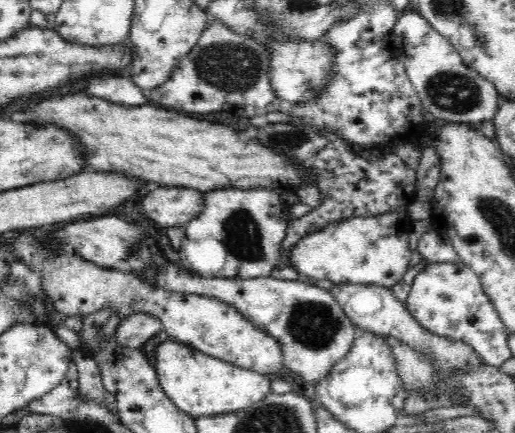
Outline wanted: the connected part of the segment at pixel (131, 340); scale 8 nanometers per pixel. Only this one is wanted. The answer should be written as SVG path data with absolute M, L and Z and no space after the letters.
M138 312L122 319L113 337L122 346L142 349L143 344L162 328L159 318Z

